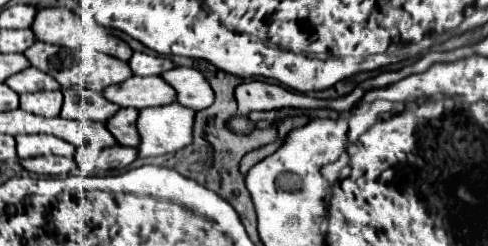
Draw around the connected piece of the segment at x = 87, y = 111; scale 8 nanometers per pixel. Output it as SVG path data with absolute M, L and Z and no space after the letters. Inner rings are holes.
M65 89L65 103L61 109L61 117L65 119L93 119L107 121L111 115L119 111L119 107L107 101L99 91L89 89ZM77 97L77 101L75 101Z

